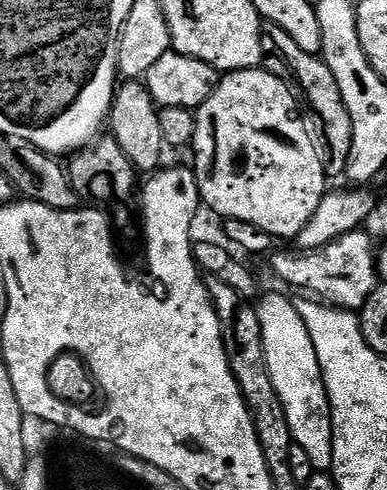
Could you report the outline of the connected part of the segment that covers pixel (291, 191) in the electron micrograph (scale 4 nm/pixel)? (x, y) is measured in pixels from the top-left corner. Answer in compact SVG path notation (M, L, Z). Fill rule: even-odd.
M264 68L234 70L226 73L218 81L215 92L204 104L198 106L195 111L197 123L195 124L195 136L191 143L191 151L193 150L191 169L197 175L197 191L201 193L201 201L206 207L210 206L215 213L221 214L220 217L222 219L234 218L235 220L243 220L247 224L255 224L255 228L273 235L274 239L296 239L297 233L305 227L307 220L311 220L315 208L319 208L319 204L324 200L327 193L327 187L325 187L327 175L324 166L321 165L321 155L318 147L316 145L313 147L313 142L309 139L309 134L305 131L305 126L301 123L300 116L297 115L297 106L299 107L298 99L293 91L289 89L289 85L283 80L279 80L274 74L270 74Z

